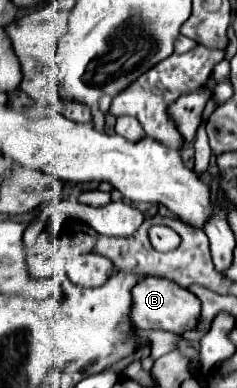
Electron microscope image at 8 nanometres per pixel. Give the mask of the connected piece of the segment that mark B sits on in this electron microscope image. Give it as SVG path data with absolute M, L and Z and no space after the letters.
M146 276L132 288L132 310L130 318L136 328L142 330L168 330L174 334L184 334L186 330L192 330L198 326L200 316L200 300L186 288L176 286L170 278L160 276Z

